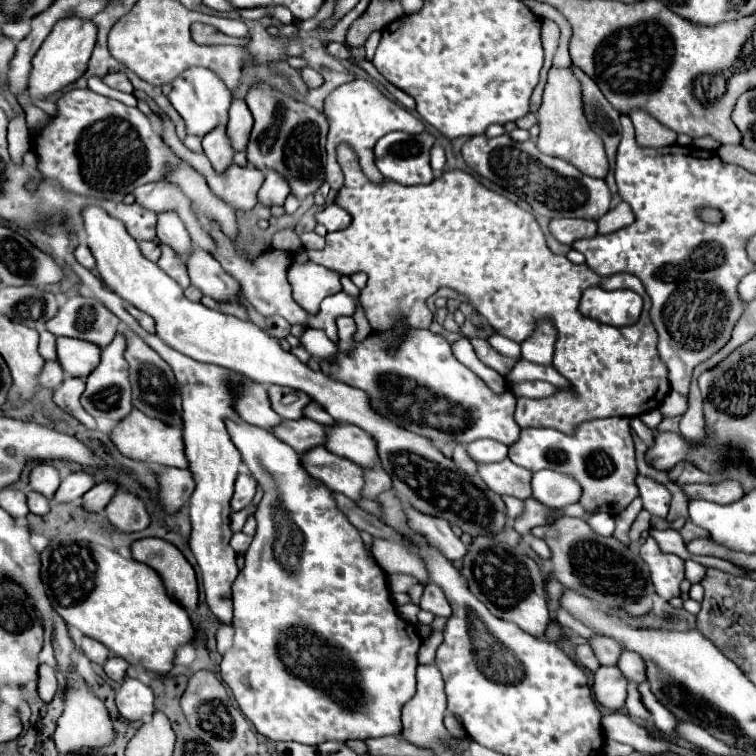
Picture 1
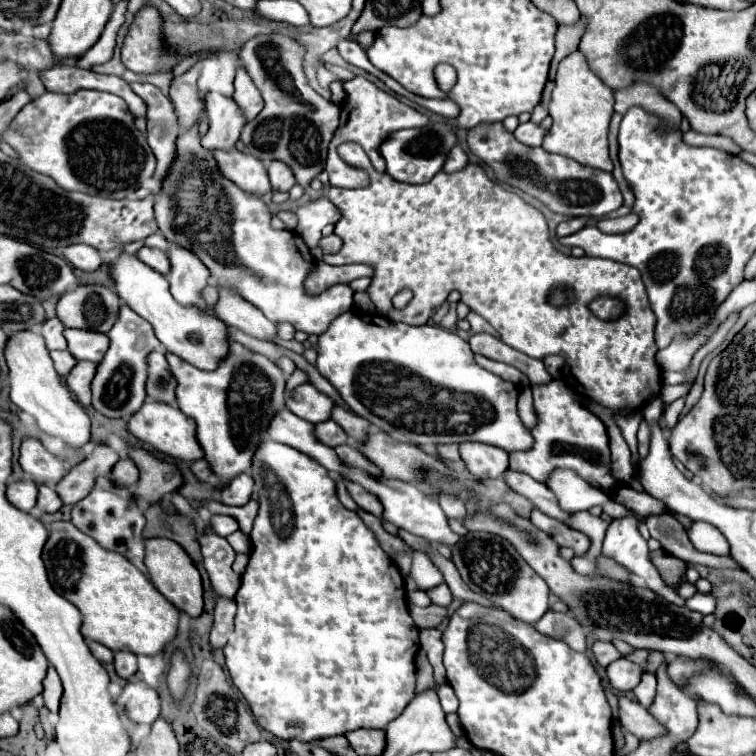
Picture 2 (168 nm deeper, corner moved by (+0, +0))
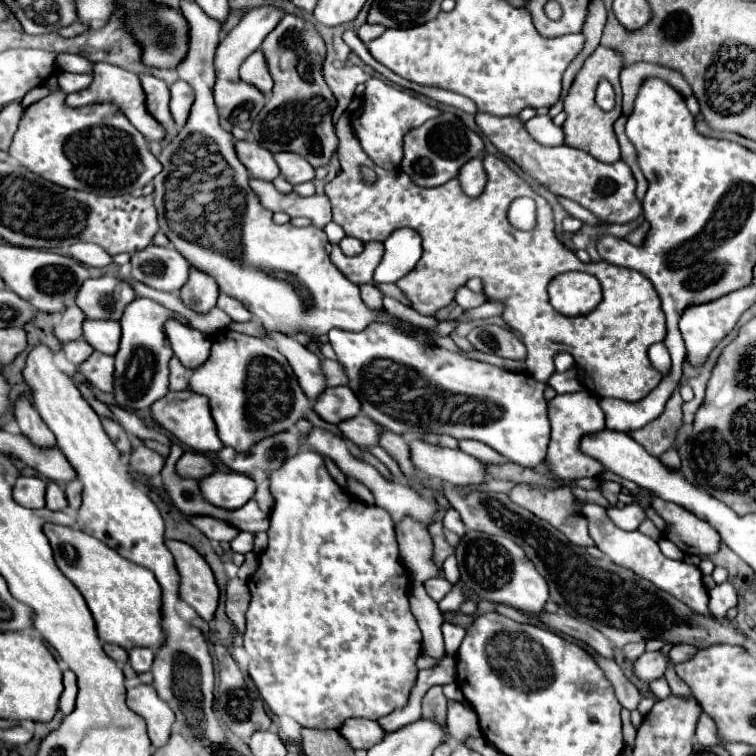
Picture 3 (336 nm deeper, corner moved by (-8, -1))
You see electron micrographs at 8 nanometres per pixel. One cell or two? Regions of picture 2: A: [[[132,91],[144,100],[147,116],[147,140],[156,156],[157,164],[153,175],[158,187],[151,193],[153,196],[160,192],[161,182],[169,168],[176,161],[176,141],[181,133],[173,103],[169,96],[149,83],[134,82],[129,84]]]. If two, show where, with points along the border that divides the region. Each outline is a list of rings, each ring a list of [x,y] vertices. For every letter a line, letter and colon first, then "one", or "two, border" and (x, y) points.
A: one

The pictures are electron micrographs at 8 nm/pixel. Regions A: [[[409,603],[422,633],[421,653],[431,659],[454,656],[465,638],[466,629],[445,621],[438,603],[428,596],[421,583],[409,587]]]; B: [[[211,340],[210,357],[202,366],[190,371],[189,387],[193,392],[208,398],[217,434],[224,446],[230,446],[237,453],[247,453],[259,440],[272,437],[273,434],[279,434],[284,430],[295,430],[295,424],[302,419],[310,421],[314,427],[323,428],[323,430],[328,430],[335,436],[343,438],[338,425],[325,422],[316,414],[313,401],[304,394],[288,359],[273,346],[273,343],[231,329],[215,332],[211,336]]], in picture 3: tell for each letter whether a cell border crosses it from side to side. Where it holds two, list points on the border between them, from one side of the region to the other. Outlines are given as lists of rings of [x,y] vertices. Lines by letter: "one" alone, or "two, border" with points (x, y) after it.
A: two, border (444, 620), (440, 631), (446, 654)
B: one

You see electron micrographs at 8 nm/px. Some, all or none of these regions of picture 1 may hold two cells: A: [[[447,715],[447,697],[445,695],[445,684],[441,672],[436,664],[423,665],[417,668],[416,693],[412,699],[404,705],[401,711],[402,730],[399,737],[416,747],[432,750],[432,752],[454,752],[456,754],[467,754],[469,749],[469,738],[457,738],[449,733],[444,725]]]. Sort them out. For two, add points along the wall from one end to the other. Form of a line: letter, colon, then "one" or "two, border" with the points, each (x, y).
A: one

